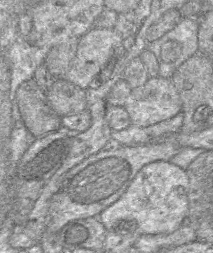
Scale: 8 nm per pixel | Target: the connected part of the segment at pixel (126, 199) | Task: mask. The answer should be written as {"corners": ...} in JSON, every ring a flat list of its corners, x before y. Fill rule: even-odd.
{"corners":[[170,161,148,163,138,171,123,195,101,212,99,219,108,232,116,230,140,235,171,234,187,223,188,191,189,178,185,169],[129,224,134,225,133,230,130,230]]}

